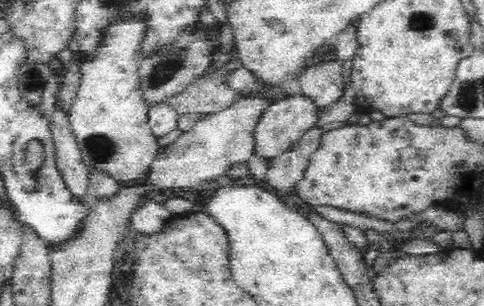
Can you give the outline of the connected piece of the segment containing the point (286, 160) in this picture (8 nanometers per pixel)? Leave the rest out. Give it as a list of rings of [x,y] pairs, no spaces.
[[[315,126],[308,130],[289,152],[269,163],[266,181],[275,195],[295,194],[298,183],[303,180],[309,167],[310,156],[319,149],[321,134],[321,128]]]

